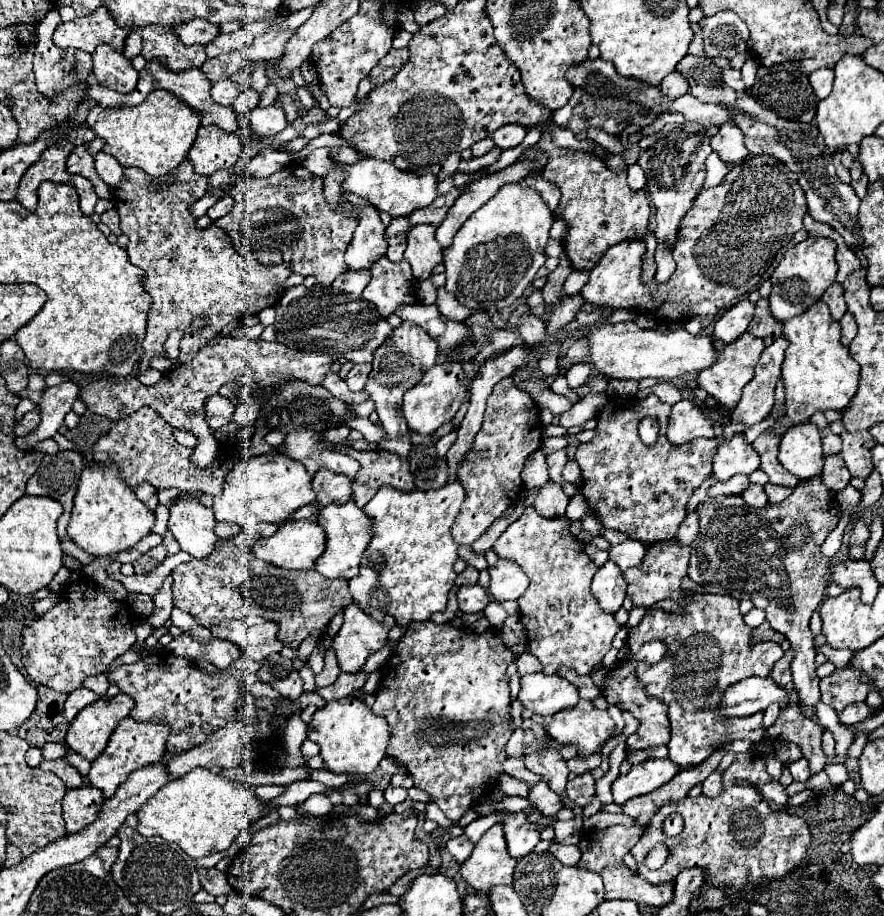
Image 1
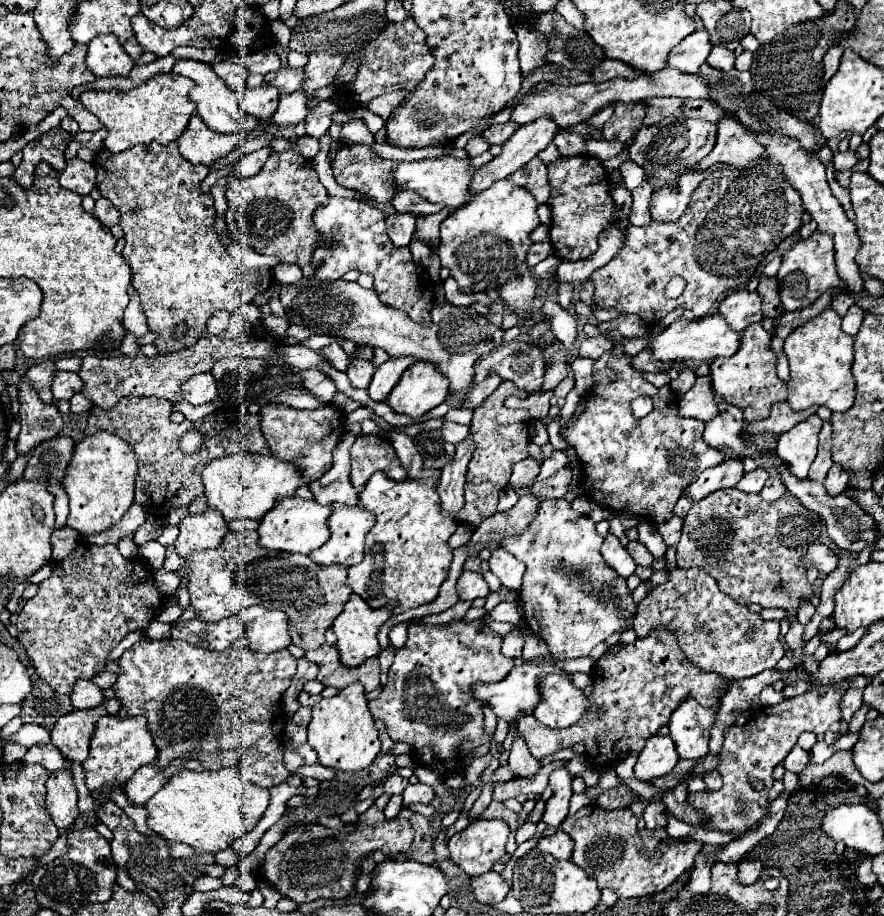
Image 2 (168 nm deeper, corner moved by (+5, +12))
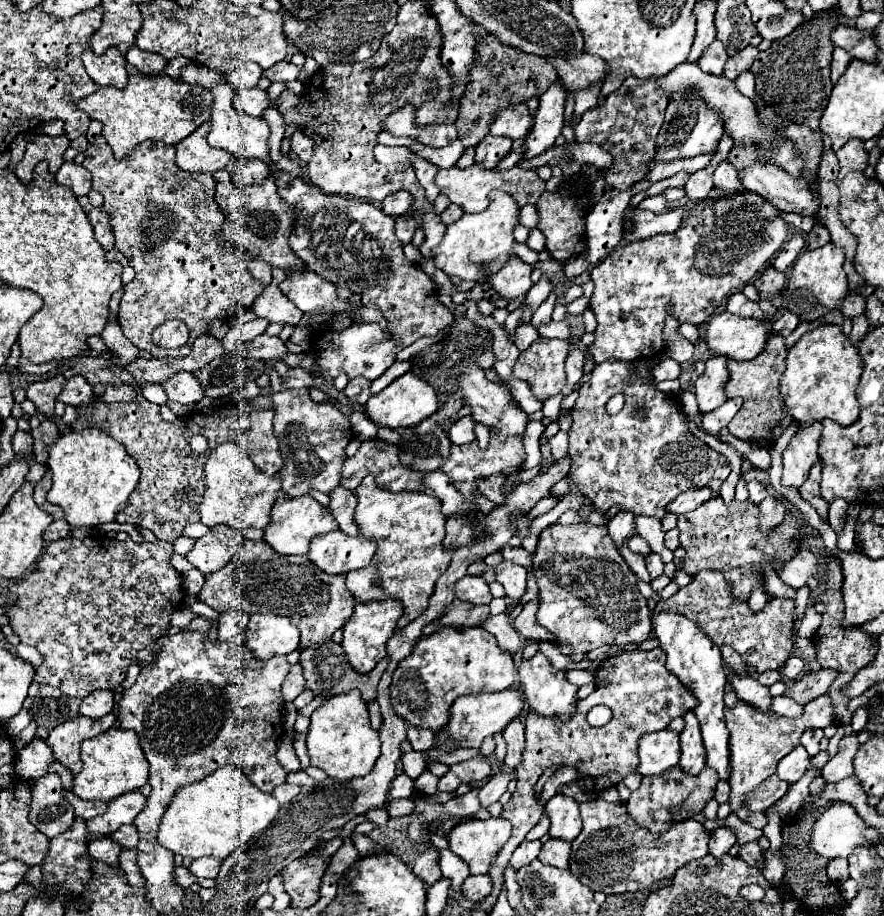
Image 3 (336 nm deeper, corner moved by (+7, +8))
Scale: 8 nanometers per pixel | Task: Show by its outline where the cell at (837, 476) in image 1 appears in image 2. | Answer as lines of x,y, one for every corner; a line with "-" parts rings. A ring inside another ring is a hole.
833,465
829,475
827,475
827,481
825,481
825,489
829,495
841,495
843,491
847,491
847,485
849,485
849,473
843,471
839,465

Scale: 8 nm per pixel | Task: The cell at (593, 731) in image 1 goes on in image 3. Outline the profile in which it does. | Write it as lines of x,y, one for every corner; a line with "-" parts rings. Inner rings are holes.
537,653
531,661
523,661
519,667
519,677
521,689
525,691
525,701
541,717
557,717
561,721
569,721
573,717
577,705
577,685
571,685
565,679
565,671
555,669
545,655

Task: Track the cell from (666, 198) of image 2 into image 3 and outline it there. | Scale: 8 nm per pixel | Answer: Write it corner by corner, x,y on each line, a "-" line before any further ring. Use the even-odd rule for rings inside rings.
655,195
655,197
647,197
647,199
643,199
641,203
639,203
639,207
641,209
647,209
647,211
653,211
653,213
665,213
665,211
669,211
669,205
667,205
667,199
665,199
665,195

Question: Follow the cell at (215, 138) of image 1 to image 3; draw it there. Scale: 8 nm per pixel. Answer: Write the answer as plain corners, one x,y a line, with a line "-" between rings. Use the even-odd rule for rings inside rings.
209,123
199,125
189,137
177,145
177,165
183,171
215,173
229,163
229,153
215,149
207,143

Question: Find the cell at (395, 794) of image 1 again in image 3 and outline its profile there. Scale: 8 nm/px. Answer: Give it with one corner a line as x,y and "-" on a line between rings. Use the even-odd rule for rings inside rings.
405,773
397,775
393,781
391,781
391,789
389,789
389,795
393,799
403,799
403,797
411,797
415,793
413,789
413,779
409,779

